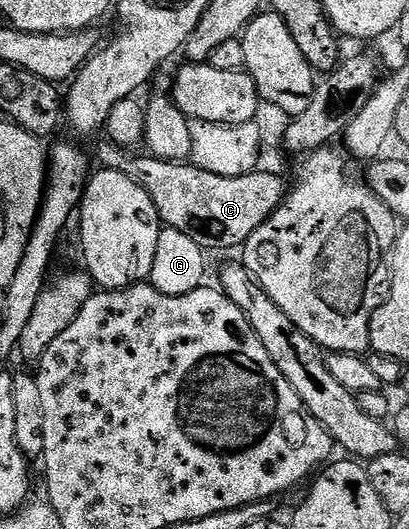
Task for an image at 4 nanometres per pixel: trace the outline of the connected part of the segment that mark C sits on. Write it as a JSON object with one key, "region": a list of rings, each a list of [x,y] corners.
{"region":[[[104,143],[97,148],[98,165],[101,168],[119,170],[123,174],[127,174],[127,178],[139,182],[139,186],[143,186],[143,190],[147,190],[147,194],[151,194],[151,202],[155,202],[162,225],[187,234],[187,238],[192,238],[200,248],[206,250],[212,250],[212,248],[240,249],[247,242],[247,238],[251,238],[251,234],[255,234],[255,230],[259,230],[259,226],[263,226],[263,222],[267,222],[267,218],[271,218],[271,214],[275,214],[275,210],[285,201],[287,195],[287,184],[284,184],[273,172],[258,170],[242,176],[220,176],[198,168],[192,162],[160,160],[152,154],[133,156],[137,154],[130,154],[126,149],[120,148],[118,144]]]}

